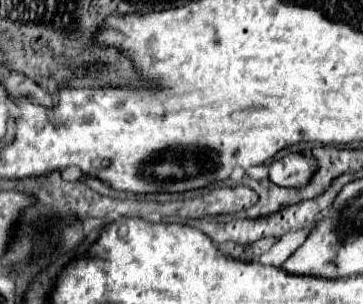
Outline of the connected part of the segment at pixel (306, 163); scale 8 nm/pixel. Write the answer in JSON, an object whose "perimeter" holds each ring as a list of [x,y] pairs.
{"perimeter":[[[290,153],[282,159],[276,159],[270,165],[270,181],[280,187],[304,187],[310,183],[310,177],[318,171],[318,163],[314,157],[306,157],[302,153]]]}

